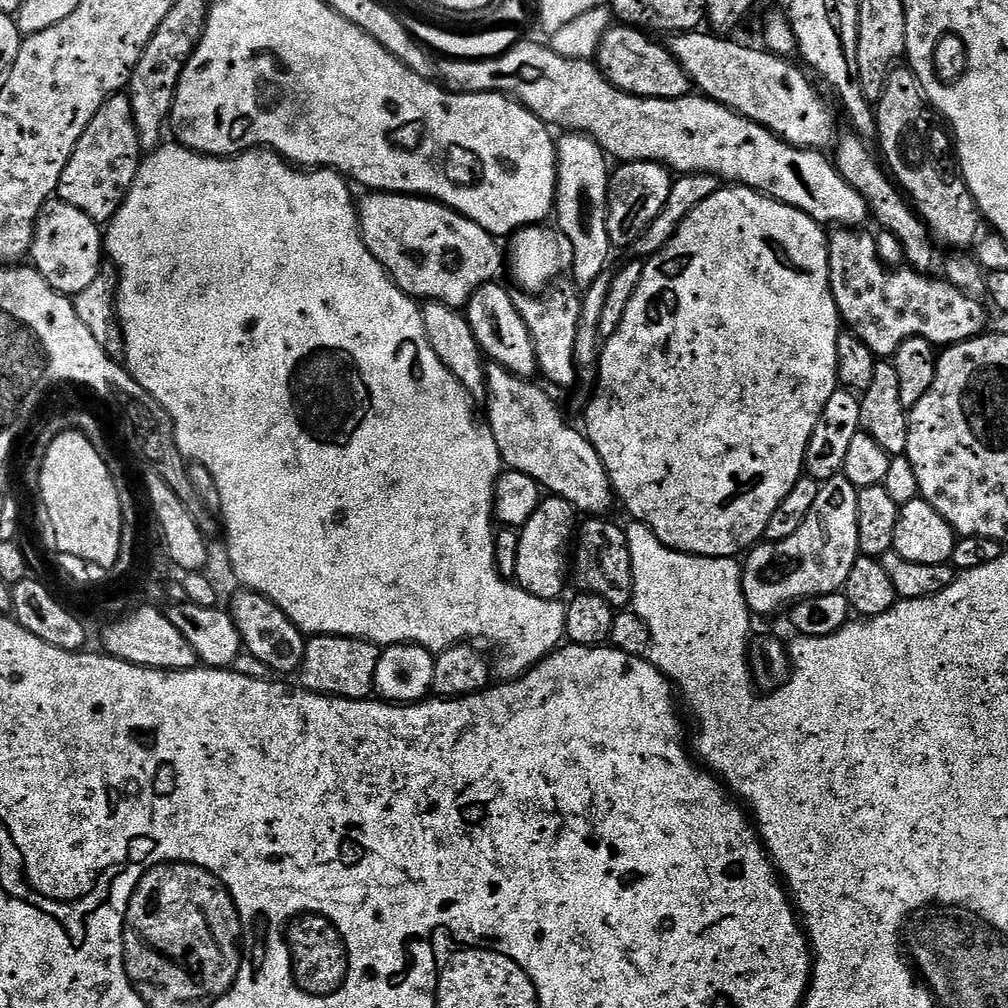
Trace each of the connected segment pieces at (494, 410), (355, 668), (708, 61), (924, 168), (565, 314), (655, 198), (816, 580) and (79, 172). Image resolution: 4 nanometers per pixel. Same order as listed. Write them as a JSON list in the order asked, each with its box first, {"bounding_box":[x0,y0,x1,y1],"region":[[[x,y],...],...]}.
[{"bounding_box":[486,363,614,518],"region":[[[489,363],[486,372],[486,426],[498,442],[503,467],[535,478],[545,493],[570,502],[577,513],[600,518],[614,505],[608,472],[587,435],[564,421],[560,408],[531,379],[516,376],[500,364]]]},{"bounding_box":[298,636,381,700],"region":[[[308,636],[298,673],[299,687],[317,696],[342,700],[367,700],[376,687],[376,671],[381,649],[369,640],[349,636]]]},{"bounding_box":[666,30,833,150],"region":[[[708,30],[695,32],[678,32],[669,35],[666,40],[668,53],[682,66],[689,81],[696,84],[701,93],[709,100],[717,100],[722,106],[734,110],[740,116],[758,122],[768,128],[776,136],[781,136],[788,144],[796,148],[814,148],[828,150],[833,147],[832,116],[824,105],[822,97],[816,93],[814,85],[808,81],[809,73],[803,67],[795,68],[791,59],[777,56],[775,52],[760,48],[747,48],[744,44],[735,44],[732,38],[725,38],[720,34],[713,34]]]},{"bounding_box":[874,68,982,250],"region":[[[893,68],[874,111],[876,136],[884,151],[883,163],[893,181],[910,201],[916,215],[924,221],[933,241],[940,246],[945,244],[949,250],[971,249],[982,236],[980,208],[970,194],[963,176],[954,170],[953,157],[936,153],[936,148],[944,148],[947,144],[949,147],[950,136],[943,127],[935,128],[931,124],[933,109],[911,68]]]},{"bounding_box":[515,278,581,388],"region":[[[560,278],[543,294],[520,294],[515,301],[518,314],[522,314],[522,322],[526,322],[526,330],[530,330],[539,375],[544,375],[560,388],[574,388],[578,382],[574,366],[574,338],[578,336],[581,302],[576,285],[571,279]]]},{"bounding_box":[608,160,674,250],"region":[[[630,160],[621,163],[619,167],[617,172],[615,169],[611,173],[608,182],[608,229],[613,246],[628,250],[647,230],[650,222],[658,218],[662,206],[666,206],[674,176],[663,164],[655,164],[649,160]]]},{"bounding_box":[742,474,861,617],"region":[[[843,474],[821,483],[818,498],[806,514],[806,522],[785,540],[760,542],[747,553],[742,564],[744,597],[757,617],[772,616],[779,608],[787,609],[811,596],[825,596],[844,588],[857,557],[861,555],[858,542],[858,489]]]},{"bounding_box":[58,95,142,225],"region":[[[127,95],[109,96],[108,100],[90,118],[90,126],[78,138],[58,189],[59,199],[70,206],[82,210],[97,224],[107,225],[120,208],[120,203],[128,196],[128,187],[134,182],[136,171],[140,168],[142,149],[138,132],[134,126],[134,114]]]}]

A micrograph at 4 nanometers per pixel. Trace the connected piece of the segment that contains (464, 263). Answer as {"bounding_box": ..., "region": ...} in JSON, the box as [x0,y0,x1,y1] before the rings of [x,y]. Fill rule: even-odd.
{"bounding_box":[358,191,502,309],"region":[[[369,191],[368,196],[363,201],[362,199],[358,204],[358,215],[360,218],[360,237],[366,242],[366,250],[370,250],[370,254],[374,254],[376,261],[387,272],[388,277],[404,291],[407,296],[415,298],[420,302],[427,302],[433,300],[434,302],[440,302],[450,308],[463,309],[467,305],[468,300],[473,294],[479,290],[484,284],[491,284],[497,279],[496,276],[500,272],[500,264],[502,268],[502,248],[498,245],[497,237],[489,234],[482,226],[478,226],[470,218],[466,218],[462,214],[458,214],[452,208],[448,208],[444,204],[439,204],[436,200],[429,200],[427,196],[409,196],[403,192],[374,192]]]}

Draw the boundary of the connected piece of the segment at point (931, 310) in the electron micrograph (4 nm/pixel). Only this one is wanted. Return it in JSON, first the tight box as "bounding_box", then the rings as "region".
{"bounding_box":[828,227,989,358],"region":[[[837,227],[836,233],[831,233],[828,236],[828,265],[830,266],[830,286],[832,287],[832,293],[834,294],[834,302],[838,306],[840,311],[840,319],[850,329],[853,334],[862,338],[866,342],[866,346],[870,346],[870,350],[878,358],[892,358],[895,357],[898,346],[902,346],[902,342],[906,342],[910,338],[917,336],[918,338],[926,338],[930,343],[937,346],[951,346],[954,344],[961,344],[964,340],[973,340],[976,336],[981,335],[985,331],[984,323],[988,320],[989,309],[983,308],[981,301],[972,296],[968,296],[967,293],[959,289],[958,286],[951,283],[951,281],[945,278],[939,278],[935,280],[935,275],[925,274],[917,272],[914,268],[907,266],[901,266],[899,268],[891,269],[883,264],[880,260],[880,255],[876,249],[876,237],[868,230],[857,230],[854,228],[842,228]]]}

